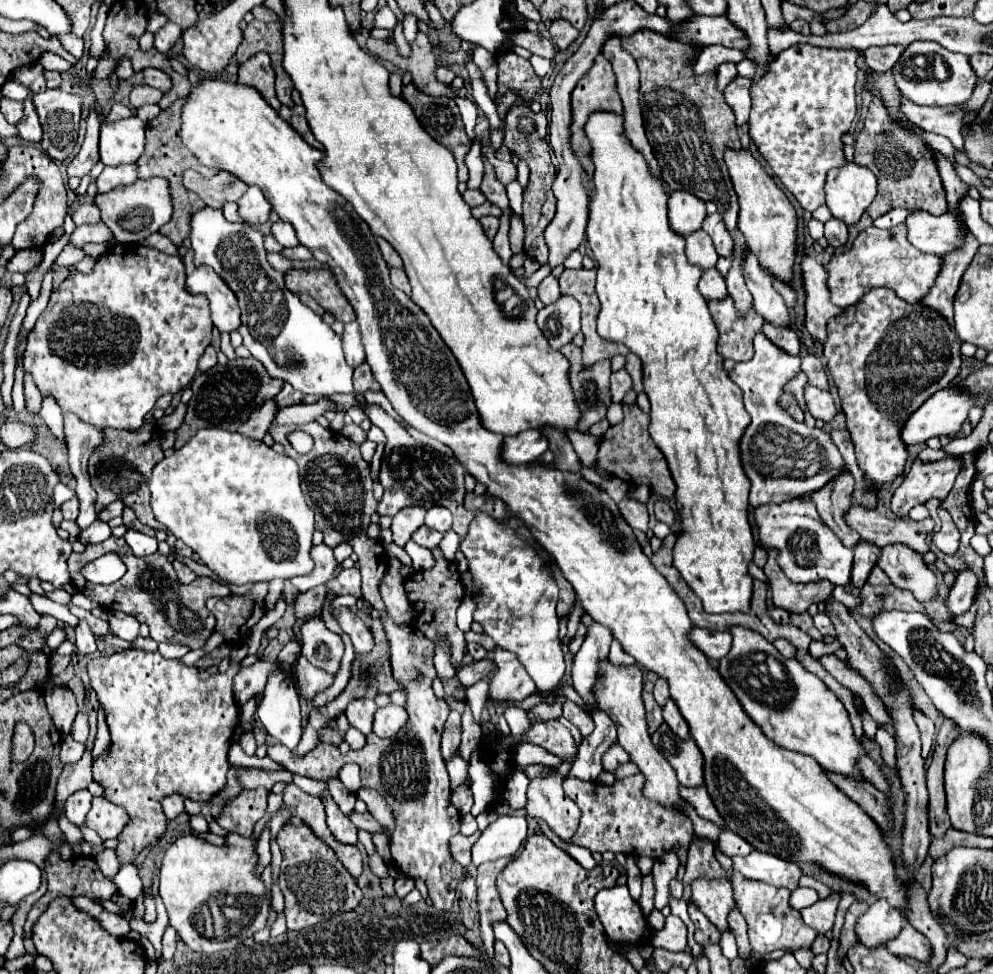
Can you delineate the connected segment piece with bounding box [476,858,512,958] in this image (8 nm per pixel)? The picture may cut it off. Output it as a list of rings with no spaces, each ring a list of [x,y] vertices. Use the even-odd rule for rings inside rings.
[[[500,858],[496,862],[480,864],[478,866],[478,910],[480,910],[480,936],[484,940],[484,946],[488,950],[488,956],[494,956],[494,932],[492,932],[492,922],[504,920],[506,910],[502,906],[500,894],[496,890],[496,876],[504,870],[504,866],[512,858]]]

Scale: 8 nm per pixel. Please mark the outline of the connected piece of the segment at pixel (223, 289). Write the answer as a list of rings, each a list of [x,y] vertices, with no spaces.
[[[186,240],[184,246],[188,248],[184,254],[184,266],[186,266],[186,286],[192,294],[206,294],[210,300],[212,310],[212,322],[220,332],[234,332],[240,326],[240,308],[236,302],[234,292],[228,288],[228,284],[210,268],[210,266],[194,266],[190,242]]]

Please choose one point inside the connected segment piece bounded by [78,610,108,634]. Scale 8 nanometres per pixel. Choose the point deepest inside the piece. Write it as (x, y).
(95, 623)

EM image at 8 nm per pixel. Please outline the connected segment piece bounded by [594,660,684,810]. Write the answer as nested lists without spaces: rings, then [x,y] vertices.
[[[608,660],[602,662],[598,684],[594,686],[594,696],[596,696],[598,708],[608,712],[610,718],[618,726],[618,744],[630,754],[630,762],[634,762],[646,778],[646,786],[644,786],[642,794],[652,802],[666,804],[672,810],[676,810],[676,804],[684,802],[684,798],[678,794],[680,782],[674,774],[674,768],[650,742],[650,734],[648,734],[646,718],[644,718],[646,710],[642,704],[642,672],[640,672],[640,668],[638,666],[626,666],[626,668],[612,666]]]

